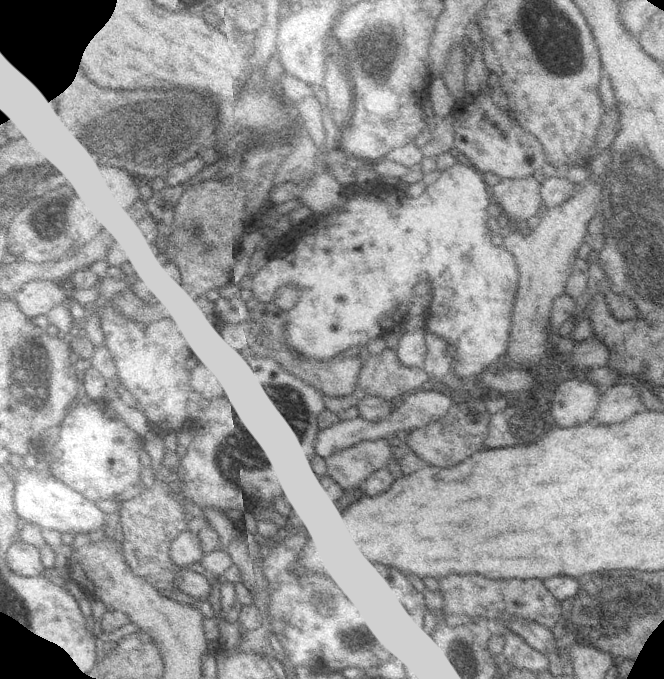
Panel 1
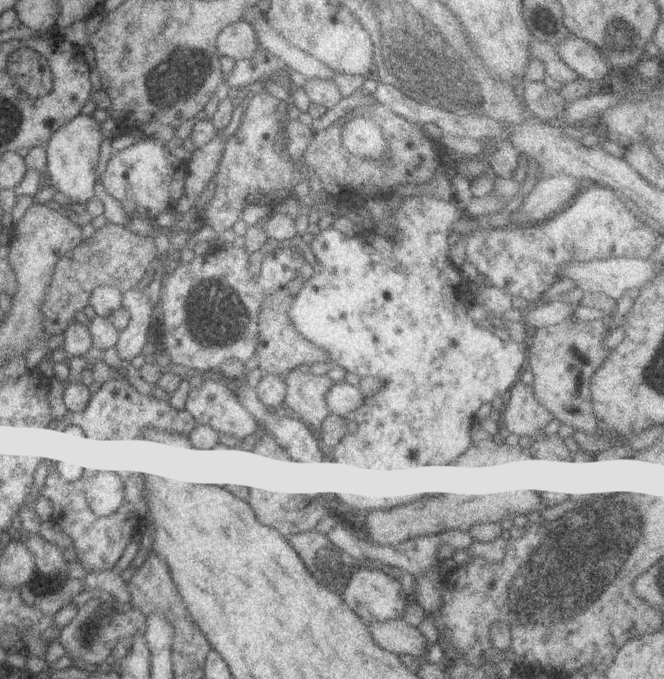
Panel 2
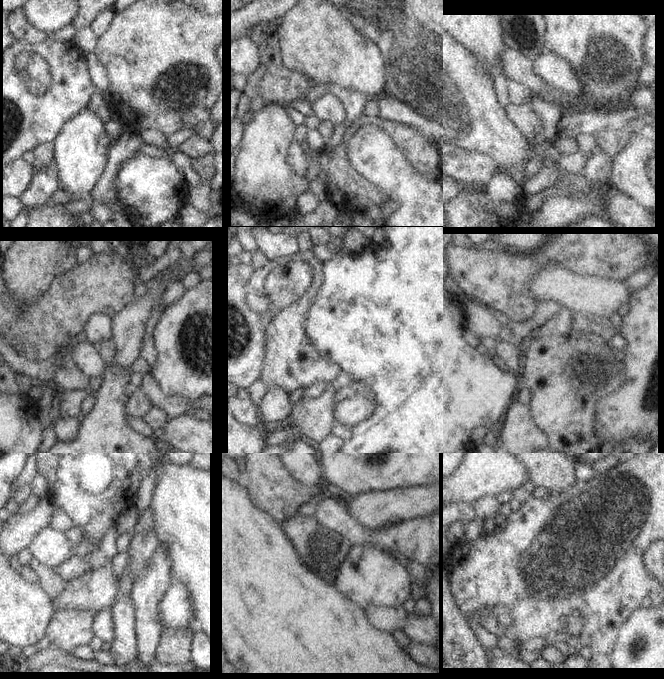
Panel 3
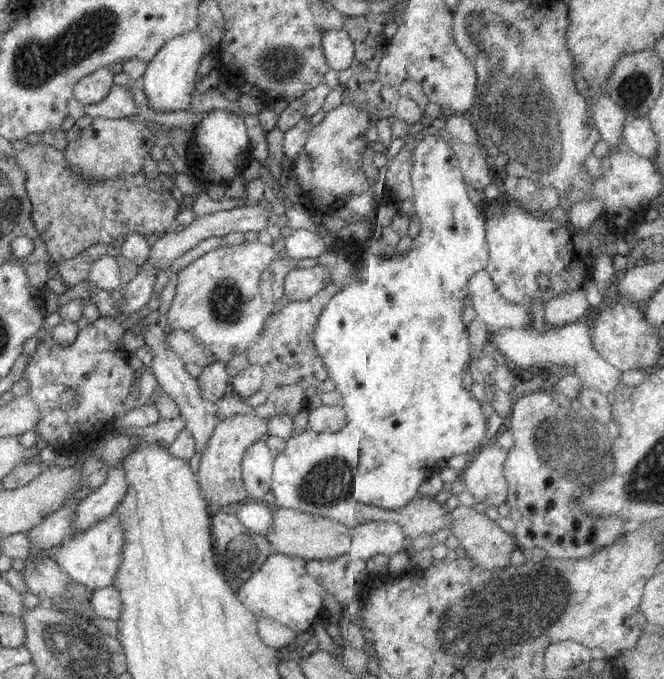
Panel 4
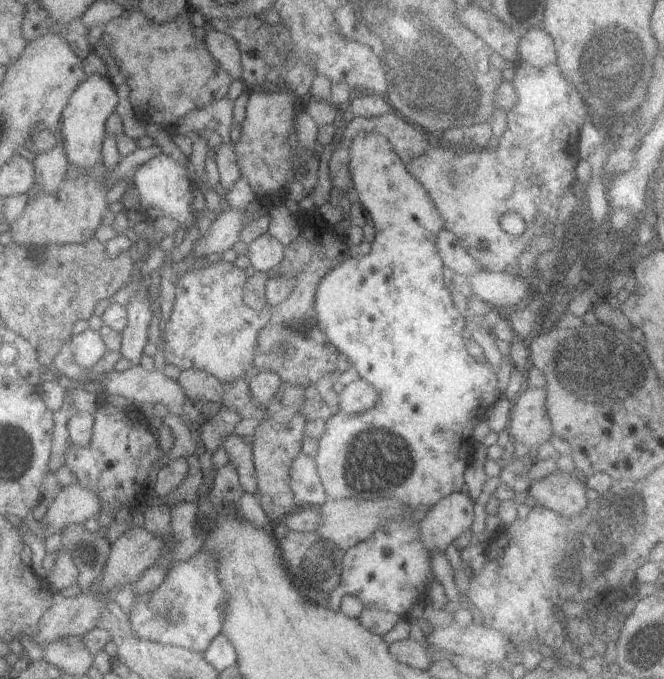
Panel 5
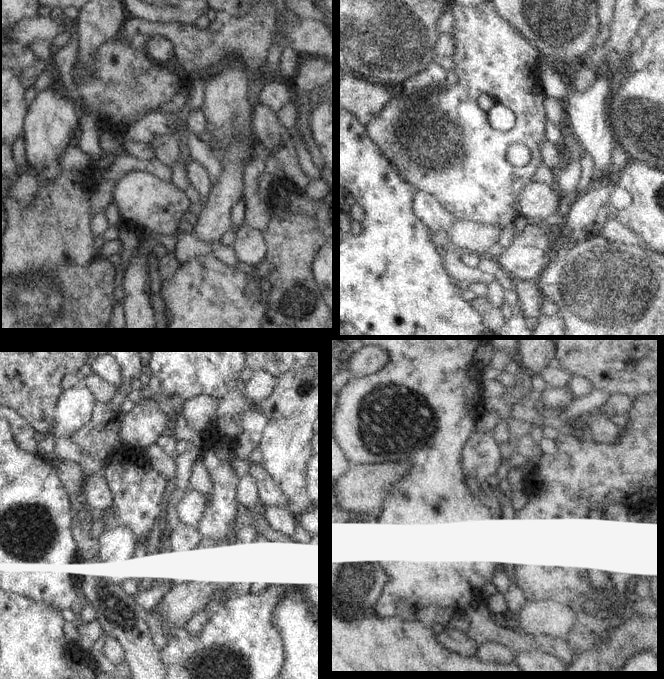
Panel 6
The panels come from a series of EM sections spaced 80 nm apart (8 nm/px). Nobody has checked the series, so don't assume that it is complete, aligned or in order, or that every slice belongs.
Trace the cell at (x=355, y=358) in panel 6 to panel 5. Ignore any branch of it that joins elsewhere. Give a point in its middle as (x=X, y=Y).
(x=361, y=396)

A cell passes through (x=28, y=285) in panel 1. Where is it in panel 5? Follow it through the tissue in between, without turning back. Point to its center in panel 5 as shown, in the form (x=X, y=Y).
(x=224, y=49)

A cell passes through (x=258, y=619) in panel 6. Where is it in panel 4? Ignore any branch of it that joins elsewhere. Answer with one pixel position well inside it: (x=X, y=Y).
(x=91, y=559)

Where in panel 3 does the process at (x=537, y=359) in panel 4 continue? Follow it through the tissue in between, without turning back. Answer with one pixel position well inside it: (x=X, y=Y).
(x=586, y=295)

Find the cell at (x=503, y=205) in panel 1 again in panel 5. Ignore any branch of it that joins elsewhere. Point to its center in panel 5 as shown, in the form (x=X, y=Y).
(x=528, y=422)

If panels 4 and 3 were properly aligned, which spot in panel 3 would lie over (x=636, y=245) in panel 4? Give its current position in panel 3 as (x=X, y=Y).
(x=574, y=168)

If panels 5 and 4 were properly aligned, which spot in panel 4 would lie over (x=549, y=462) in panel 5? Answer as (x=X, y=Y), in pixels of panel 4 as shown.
(x=491, y=520)

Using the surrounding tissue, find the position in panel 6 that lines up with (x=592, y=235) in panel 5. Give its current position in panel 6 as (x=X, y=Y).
(x=570, y=161)

